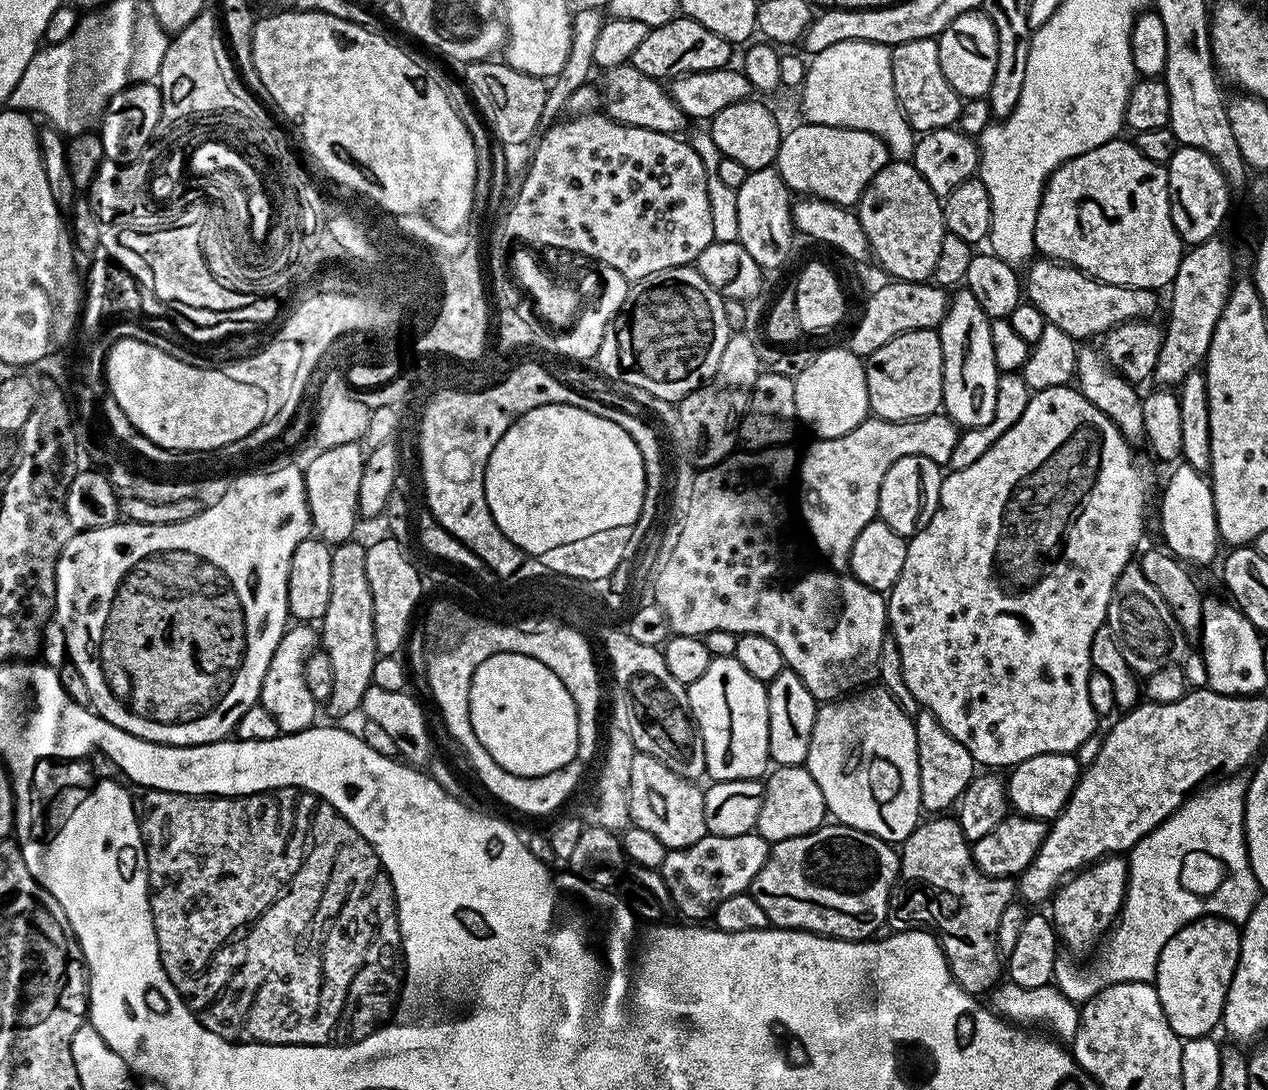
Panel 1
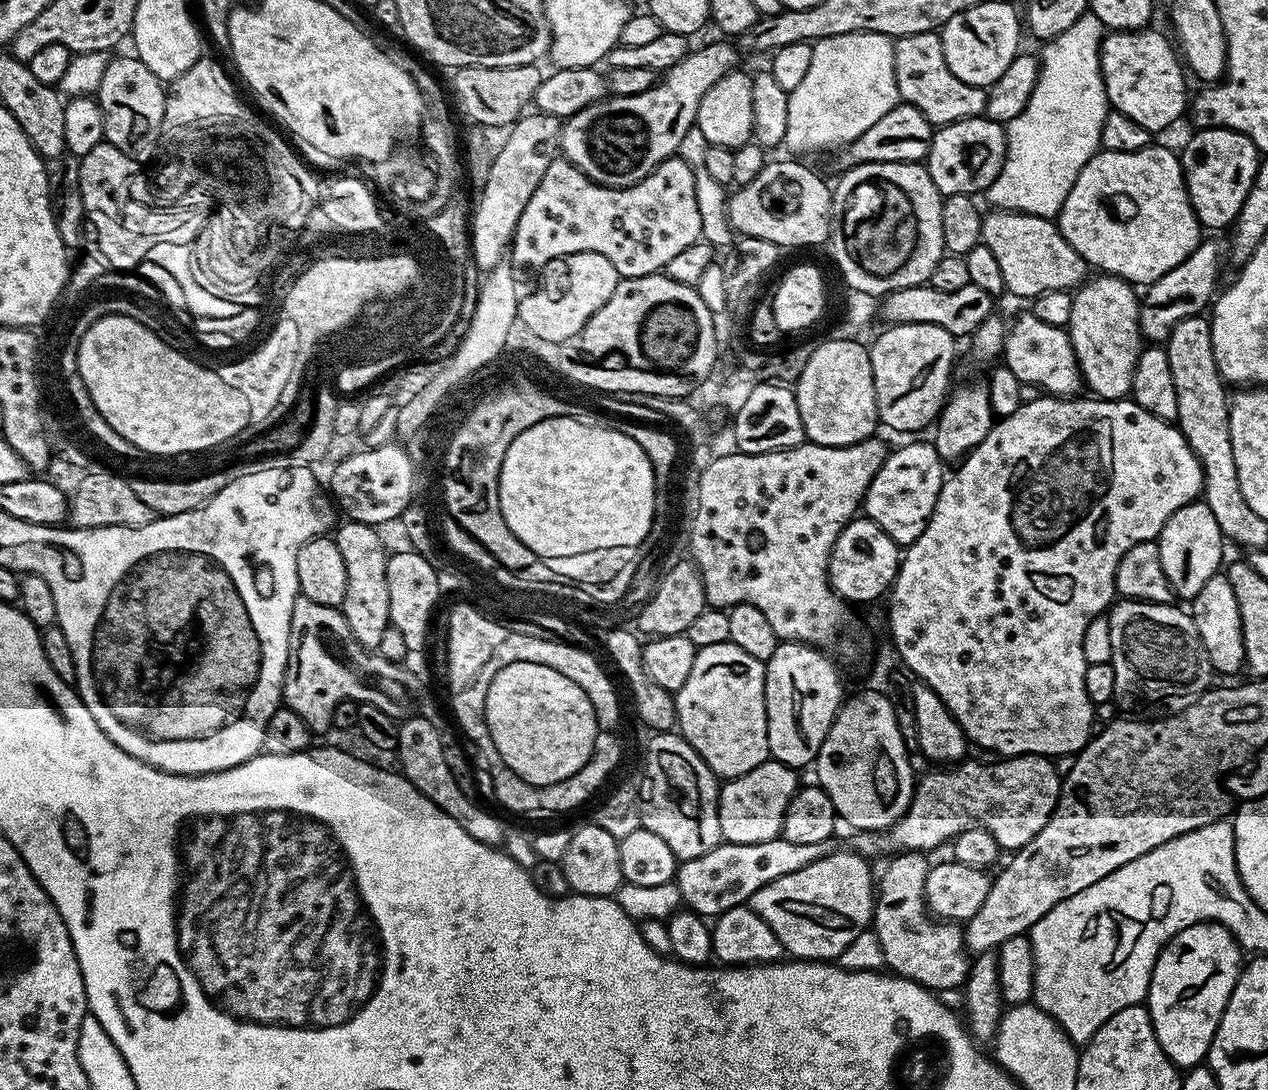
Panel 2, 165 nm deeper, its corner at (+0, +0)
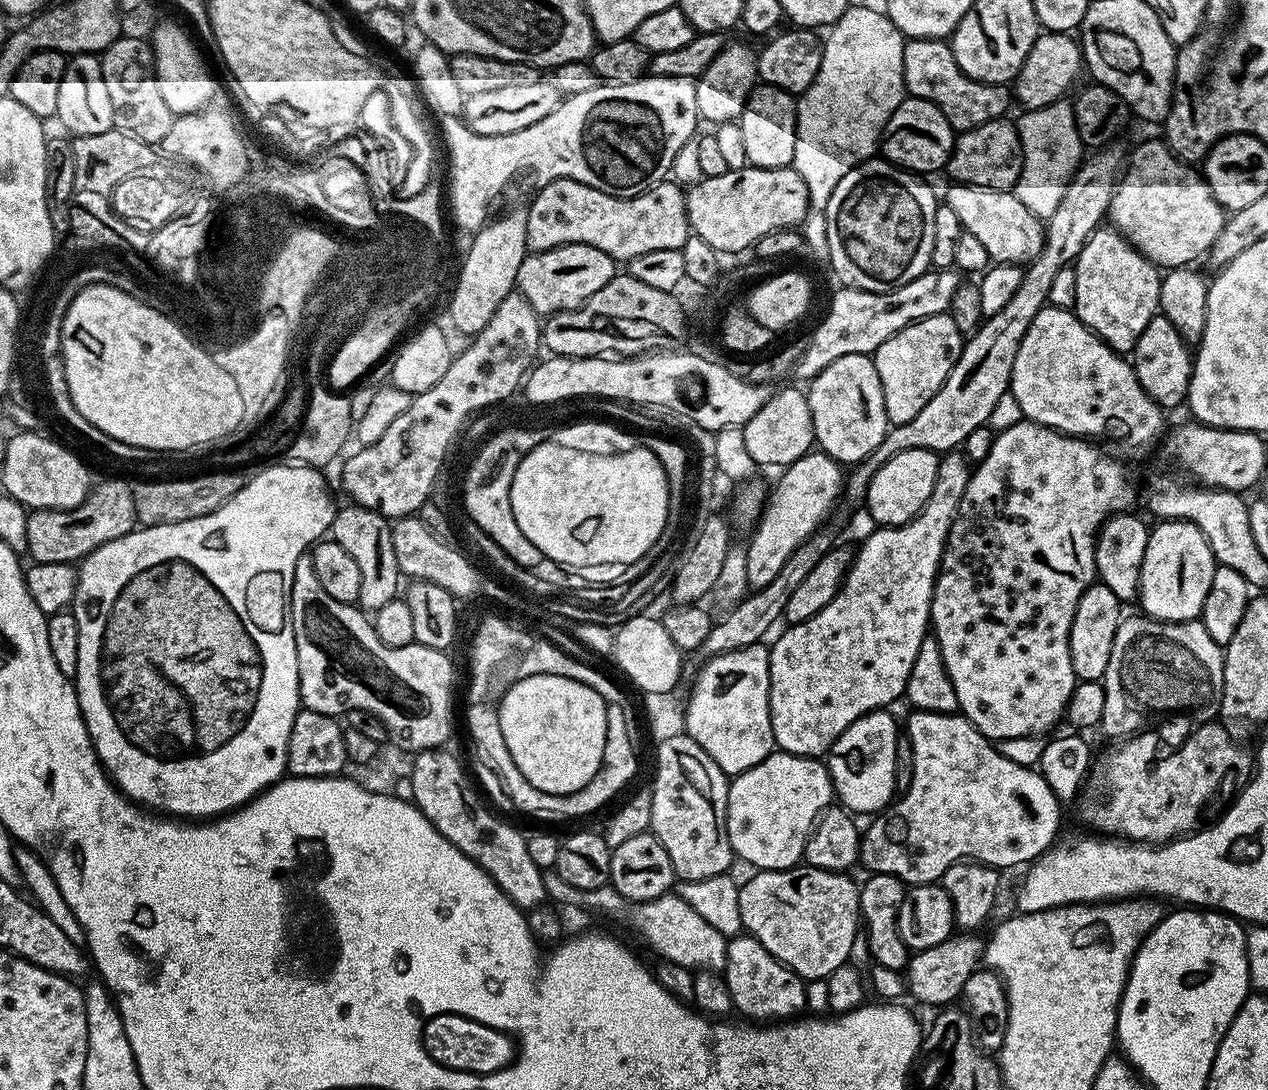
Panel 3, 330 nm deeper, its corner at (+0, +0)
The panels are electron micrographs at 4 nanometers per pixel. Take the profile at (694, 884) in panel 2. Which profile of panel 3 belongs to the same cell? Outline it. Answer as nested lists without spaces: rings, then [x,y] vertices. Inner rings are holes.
[[[909,713],[906,734],[914,750],[914,782],[910,782],[910,790],[873,819],[876,821],[868,829],[863,829],[859,863],[865,864],[869,873],[897,876],[908,886],[935,884],[959,860],[977,860],[1007,870],[1015,864],[1027,866],[1053,847],[1062,802],[1050,790],[1043,772],[1003,756],[996,749],[999,747],[962,714]]]

